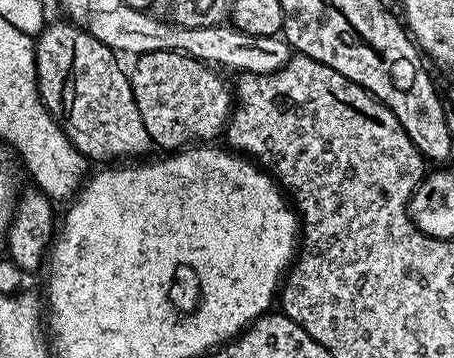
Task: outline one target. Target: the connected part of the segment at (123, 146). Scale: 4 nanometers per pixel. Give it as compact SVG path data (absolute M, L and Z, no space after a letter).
M67 20L45 25L35 39L36 47L36 87L40 90L40 100L44 107L52 113L53 120L64 130L64 134L74 144L78 153L85 159L92 158L96 164L112 164L124 160L127 154L144 156L148 149L153 149L152 137L146 132L146 124L142 124L142 116L138 112L136 97L132 91L131 77L116 63L117 51L112 50L102 40L94 40L85 30L72 25Z

